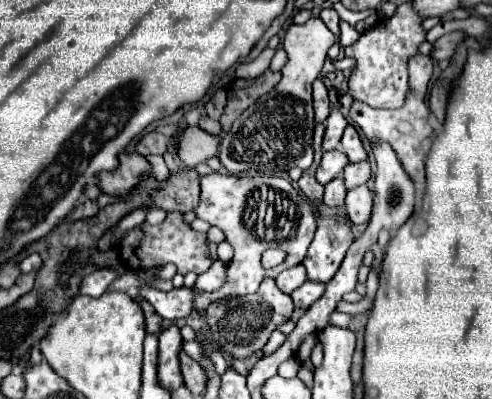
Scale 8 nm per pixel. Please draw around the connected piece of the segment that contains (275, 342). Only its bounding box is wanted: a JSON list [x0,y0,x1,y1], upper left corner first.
[262,330,288,354]

